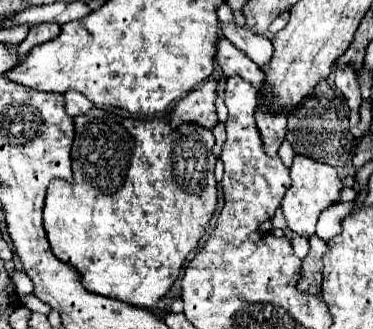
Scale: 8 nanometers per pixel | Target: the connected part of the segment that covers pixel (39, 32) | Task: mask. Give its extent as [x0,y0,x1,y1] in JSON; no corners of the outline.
[18,22,60,58]

